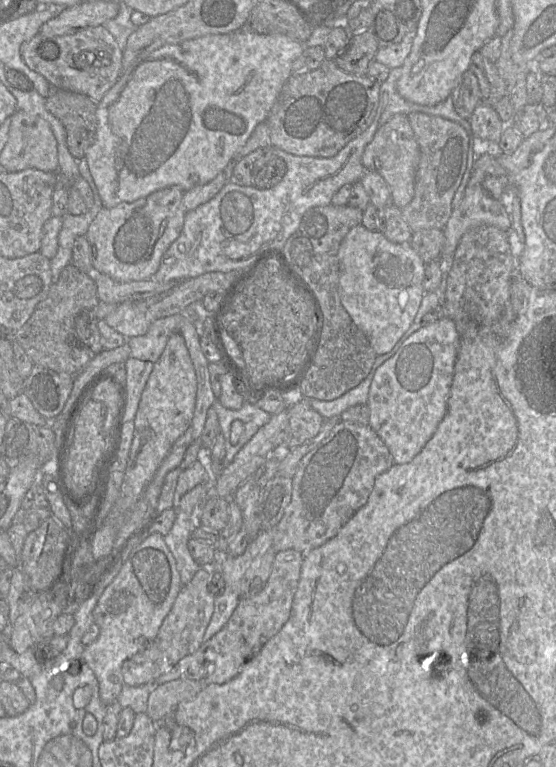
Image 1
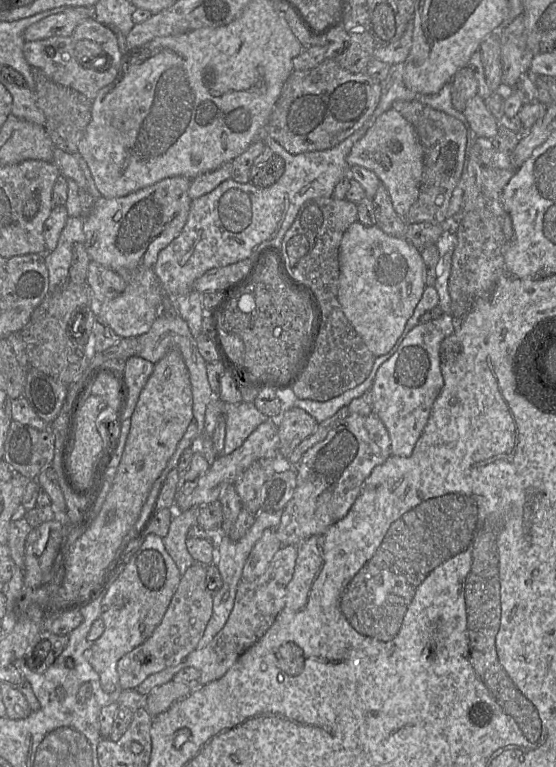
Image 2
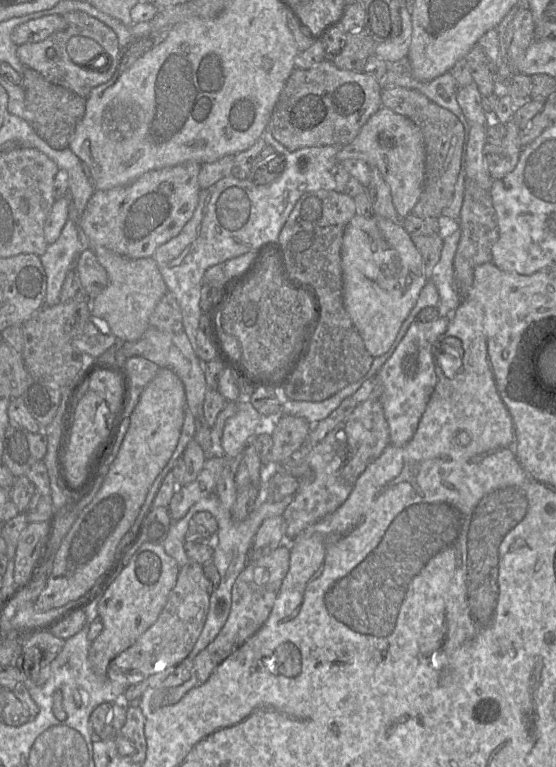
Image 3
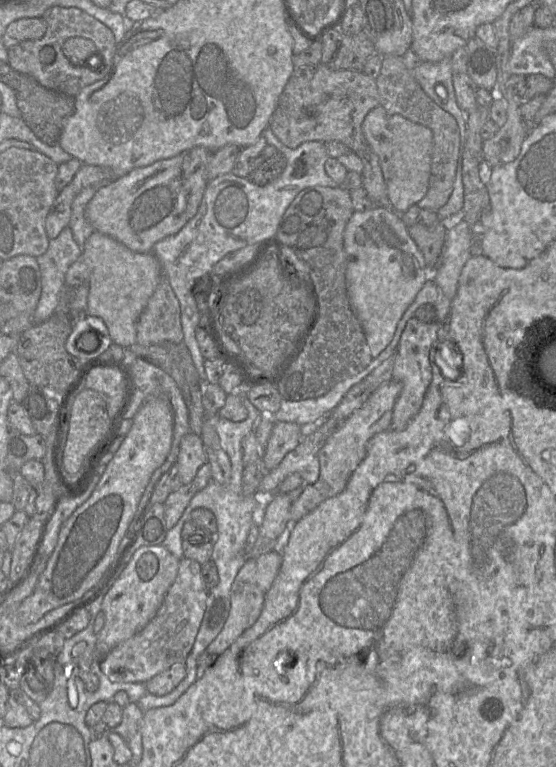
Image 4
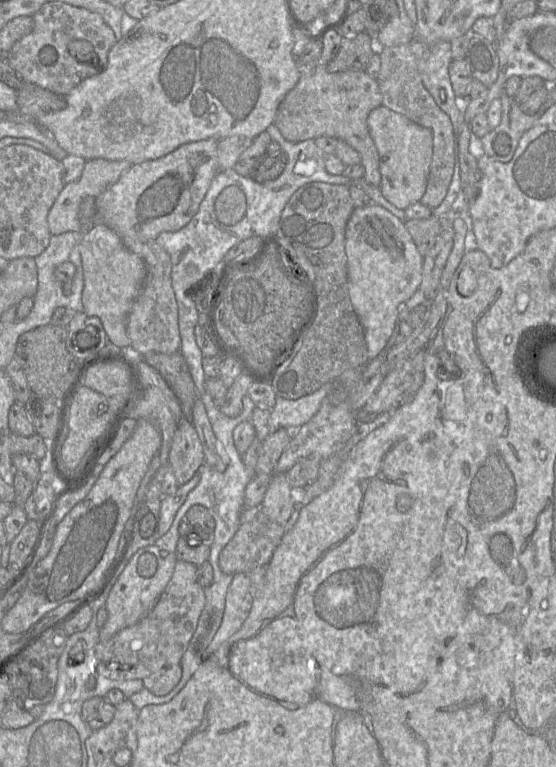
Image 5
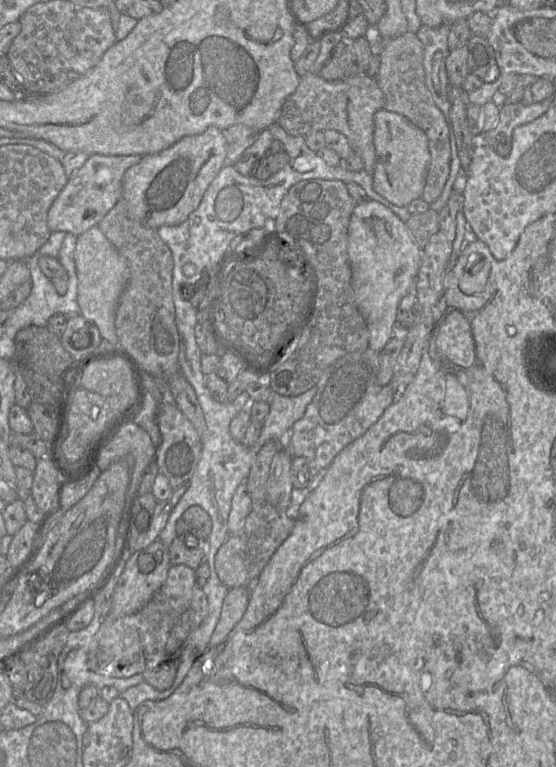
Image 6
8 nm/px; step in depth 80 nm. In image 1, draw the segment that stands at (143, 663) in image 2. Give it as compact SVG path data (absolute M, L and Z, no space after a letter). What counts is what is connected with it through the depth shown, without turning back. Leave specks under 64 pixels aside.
M200 568L191 581L182 586L155 639L144 651L124 661L121 668L124 685L153 685L159 676L200 648L214 611L214 596L208 590L211 575L211 569Z

